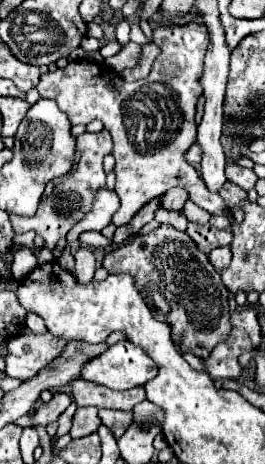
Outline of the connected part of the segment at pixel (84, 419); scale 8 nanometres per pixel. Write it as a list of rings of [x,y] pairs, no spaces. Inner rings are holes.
[[[79,407],[73,417],[73,427],[69,431],[71,437],[83,437],[89,433],[95,433],[101,425],[101,419],[97,415],[97,407]]]

